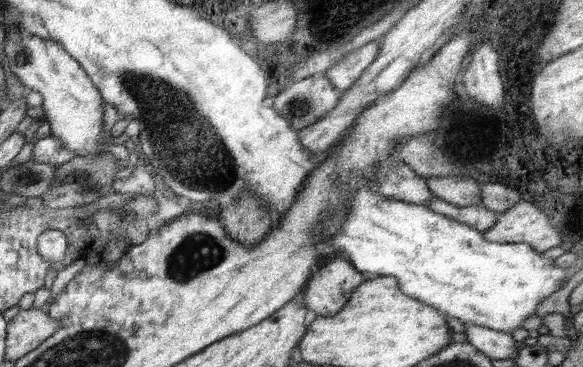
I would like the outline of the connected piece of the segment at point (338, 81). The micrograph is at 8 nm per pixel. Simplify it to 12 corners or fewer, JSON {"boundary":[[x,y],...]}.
{"boundary":[[380,40],[348,52],[324,74],[345,92],[374,62]]}

